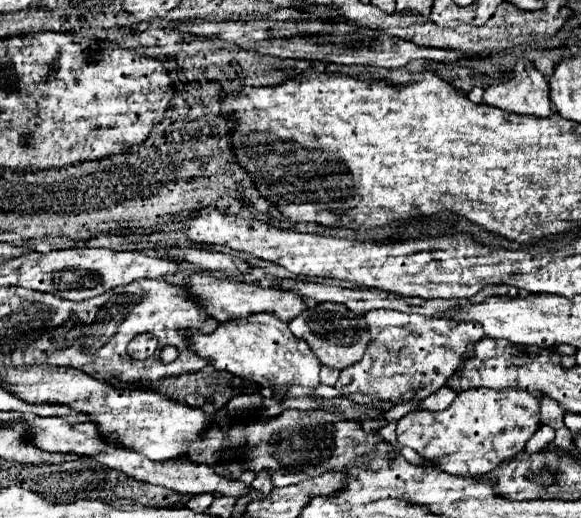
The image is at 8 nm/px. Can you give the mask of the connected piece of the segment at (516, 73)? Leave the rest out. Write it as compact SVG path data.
M517 61L515 69L505 75L505 81L489 85L483 93L483 103L517 115L549 117L553 113L547 79L525 61Z

